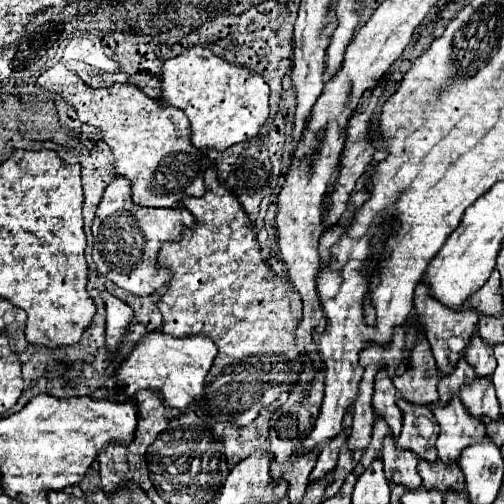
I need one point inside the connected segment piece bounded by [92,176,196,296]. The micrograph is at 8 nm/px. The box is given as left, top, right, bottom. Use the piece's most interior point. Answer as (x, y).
(127, 237)

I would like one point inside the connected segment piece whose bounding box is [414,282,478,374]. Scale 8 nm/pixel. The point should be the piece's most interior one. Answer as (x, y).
(440, 323)

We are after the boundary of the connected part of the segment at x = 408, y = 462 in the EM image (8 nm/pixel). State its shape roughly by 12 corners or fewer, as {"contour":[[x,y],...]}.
{"contour":[[384,438],[382,462],[390,482],[410,490],[422,486],[418,456]]}

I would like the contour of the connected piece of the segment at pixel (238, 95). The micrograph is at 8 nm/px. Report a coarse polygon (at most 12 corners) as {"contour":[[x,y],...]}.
{"contour":[[188,46],[162,66],[162,104],[196,148],[248,142],[270,114],[260,74]]}

